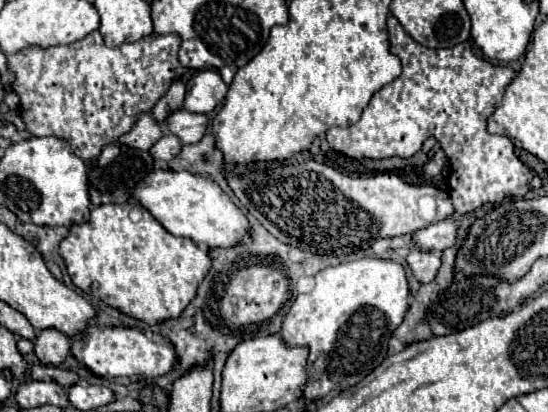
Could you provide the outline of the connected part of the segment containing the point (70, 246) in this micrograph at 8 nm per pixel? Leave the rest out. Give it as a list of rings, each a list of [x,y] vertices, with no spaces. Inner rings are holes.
[[[110,203],[100,205],[94,209],[94,217],[90,217],[84,225],[72,225],[70,235],[60,243],[60,253],[64,257],[68,275],[72,277],[72,283],[78,285],[84,293],[94,295],[96,299],[102,299],[106,305],[118,309],[120,313],[140,319],[148,325],[166,321],[166,319],[178,319],[182,311],[188,307],[188,303],[196,297],[198,285],[204,281],[208,271],[212,269],[210,253],[202,247],[198,247],[194,241],[184,237],[174,237],[168,233],[152,215],[148,209],[144,209],[140,203]]]

